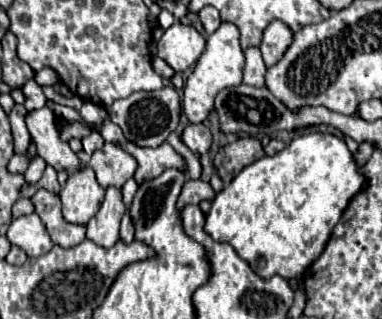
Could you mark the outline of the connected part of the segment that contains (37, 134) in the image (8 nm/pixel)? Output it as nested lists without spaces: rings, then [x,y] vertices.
[[[38,108],[38,110],[30,110],[26,112],[26,126],[28,132],[32,136],[32,142],[36,144],[38,156],[46,160],[46,164],[54,166],[56,170],[68,168],[78,170],[78,158],[76,154],[70,150],[68,142],[64,142],[58,136],[58,126],[54,122],[54,114],[50,108]]]

